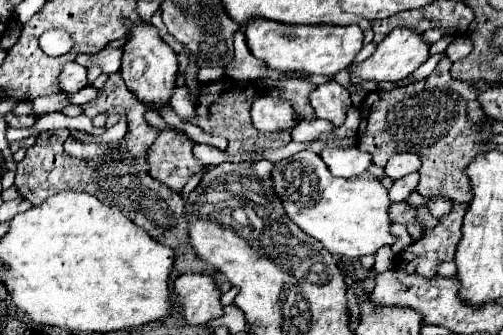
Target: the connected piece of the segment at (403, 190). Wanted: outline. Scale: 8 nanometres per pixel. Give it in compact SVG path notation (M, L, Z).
M413 172L409 176L405 176L403 180L395 180L391 190L389 190L389 196L393 202L403 202L403 200L409 200L411 192L417 190L417 182L419 182L419 173Z

